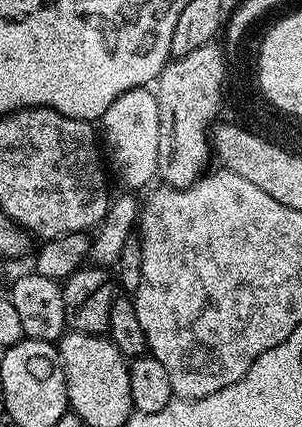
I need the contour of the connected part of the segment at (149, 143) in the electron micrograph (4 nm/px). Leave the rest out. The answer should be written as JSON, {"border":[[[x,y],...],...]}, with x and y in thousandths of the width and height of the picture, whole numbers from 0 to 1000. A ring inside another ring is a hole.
{"border":[[[490,204],[411,215],[354,253],[331,281],[351,363],[394,424],[430,447],[483,436],[520,412],[523,241],[513,215]]]}

